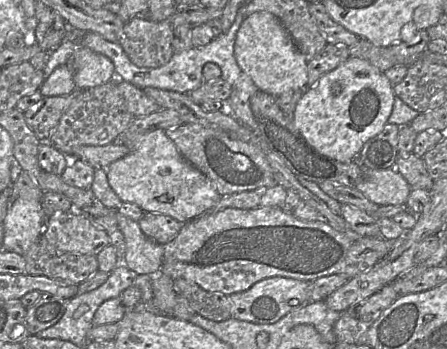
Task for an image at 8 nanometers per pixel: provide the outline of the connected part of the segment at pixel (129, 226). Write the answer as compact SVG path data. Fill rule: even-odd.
M115 211L118 229L123 233L126 252L124 259L130 270L138 275L157 273L162 266L163 245L148 238L139 223Z

